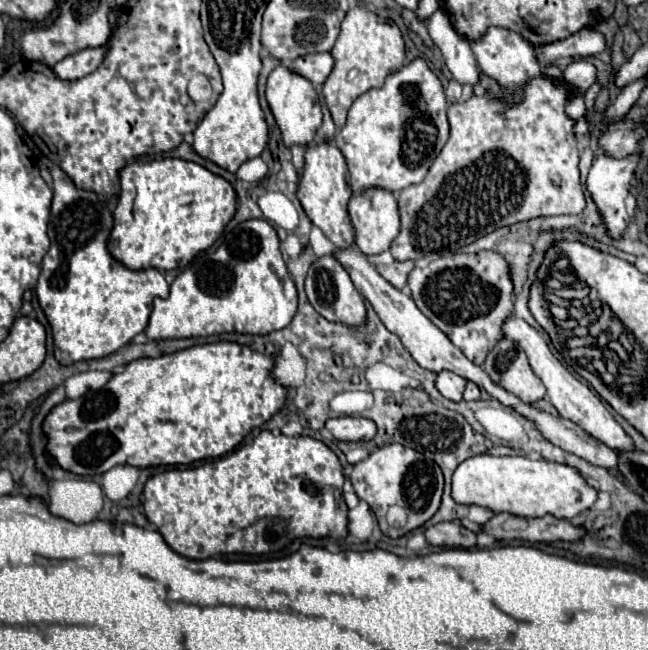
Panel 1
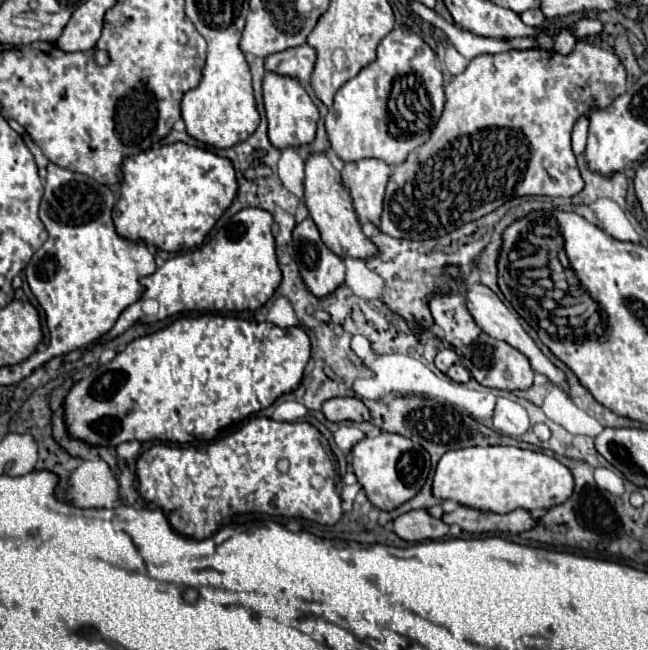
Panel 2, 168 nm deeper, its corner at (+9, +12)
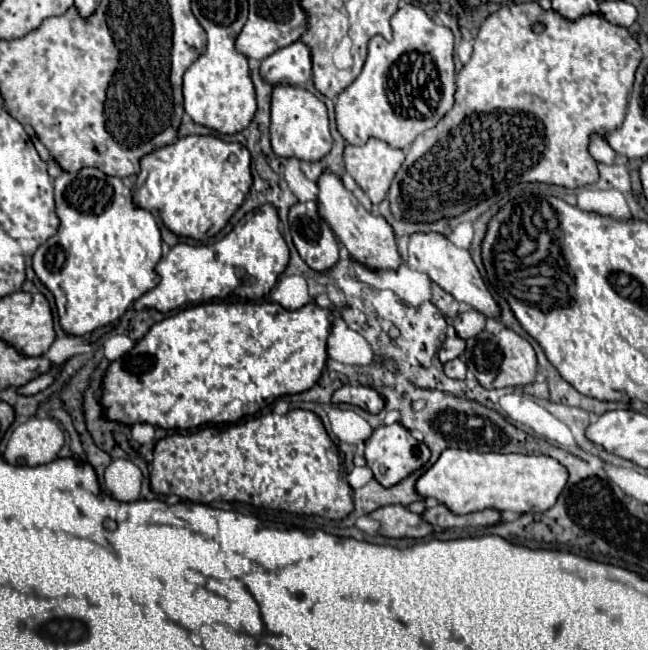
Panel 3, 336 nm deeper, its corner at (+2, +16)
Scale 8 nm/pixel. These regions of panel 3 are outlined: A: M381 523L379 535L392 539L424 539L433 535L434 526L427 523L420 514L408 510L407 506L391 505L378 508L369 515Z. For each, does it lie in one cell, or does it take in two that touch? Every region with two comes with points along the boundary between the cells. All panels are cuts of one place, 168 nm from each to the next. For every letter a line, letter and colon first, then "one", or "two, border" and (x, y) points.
A: one

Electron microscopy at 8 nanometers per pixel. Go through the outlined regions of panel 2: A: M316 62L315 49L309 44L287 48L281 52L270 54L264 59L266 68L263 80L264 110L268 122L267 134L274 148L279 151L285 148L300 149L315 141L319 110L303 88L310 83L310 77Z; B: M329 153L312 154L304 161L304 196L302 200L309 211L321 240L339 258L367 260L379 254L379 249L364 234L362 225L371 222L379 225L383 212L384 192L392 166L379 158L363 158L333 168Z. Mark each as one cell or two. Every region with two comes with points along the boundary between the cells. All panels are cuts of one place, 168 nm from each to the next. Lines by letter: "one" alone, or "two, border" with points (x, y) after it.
A: two, border (266, 71), (294, 77), (302, 85)
B: two, border (340, 168), (339, 173), (342, 182), (350, 193), (354, 211), (362, 224)

